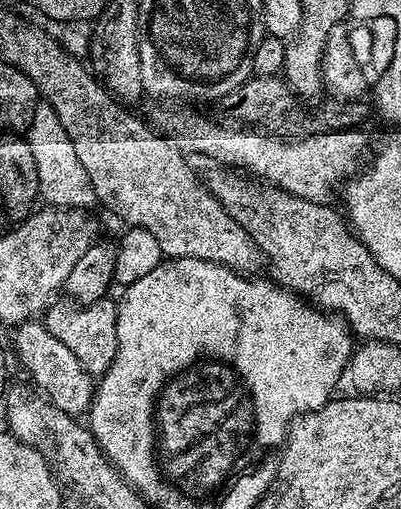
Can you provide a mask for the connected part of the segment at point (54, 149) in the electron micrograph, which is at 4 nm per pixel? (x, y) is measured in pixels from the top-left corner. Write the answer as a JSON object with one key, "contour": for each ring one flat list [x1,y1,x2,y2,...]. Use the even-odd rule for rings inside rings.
{"contour":[[39,102,38,108,28,128,28,138,32,145,32,157,36,157,36,173,41,198,55,207,77,207,90,209,96,200,92,181,88,181,88,173,84,173,84,165,80,165,80,157,76,157,76,149,72,149,72,141,68,141,68,133,64,133,64,125,60,125,60,117,45,103]]}

